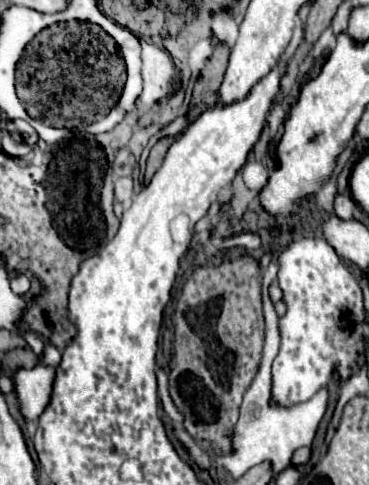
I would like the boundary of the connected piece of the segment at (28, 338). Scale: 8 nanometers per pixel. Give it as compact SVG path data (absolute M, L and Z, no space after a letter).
M25 331L22 333L24 340L27 342L29 348L38 356L42 357L44 352L44 343L41 337L31 331Z

